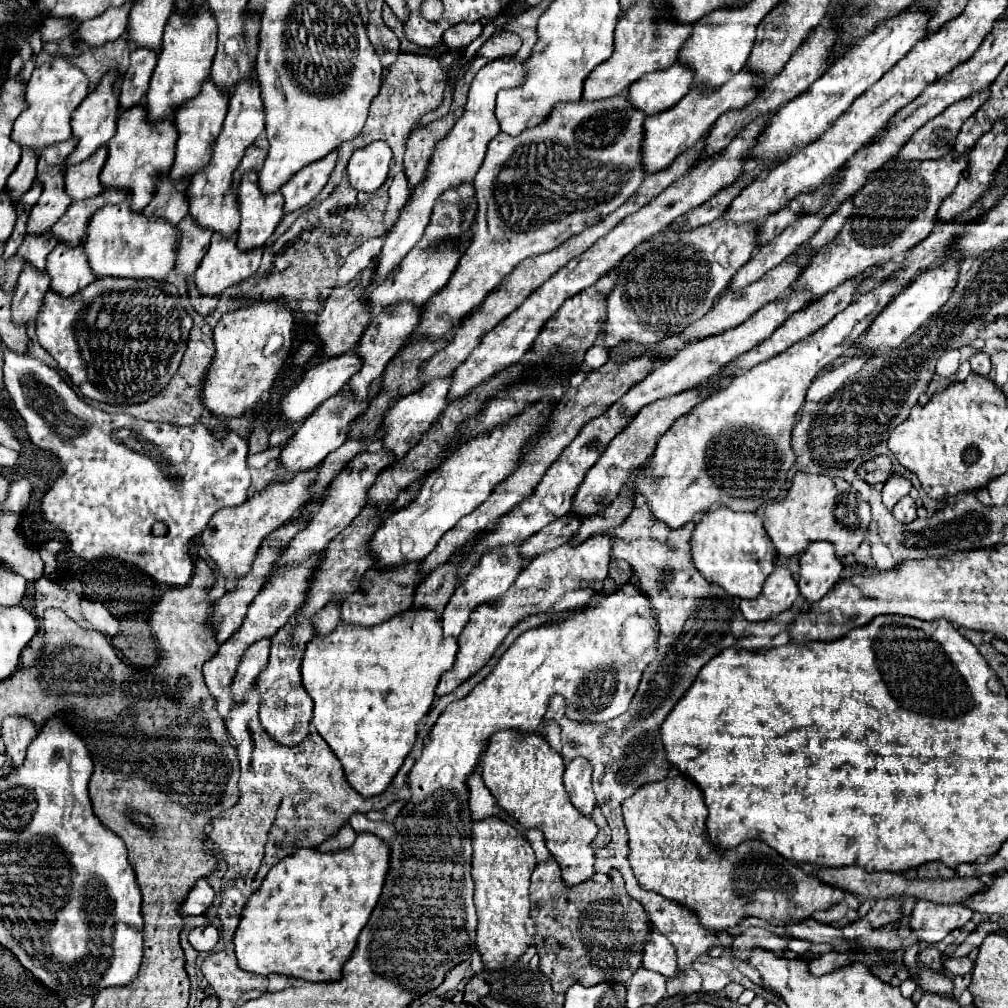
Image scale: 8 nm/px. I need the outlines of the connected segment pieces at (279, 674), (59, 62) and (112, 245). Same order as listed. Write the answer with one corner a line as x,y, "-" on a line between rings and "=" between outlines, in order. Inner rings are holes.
303,622
303,626
283,626
271,638
269,664
267,664
267,670
263,670
263,674
259,676
257,690
263,696
263,702
259,708
259,720
265,732
271,736
271,740
275,740
281,746
297,746
309,734
313,700
301,682
301,662
303,662
305,646
313,636
315,636
315,630
311,622
=
55,58
51,64
43,64
33,70
27,90
25,102
27,108
17,116
11,132
11,140
17,142
23,150
33,154
41,154
43,148
53,146
57,142
65,142
71,138
71,112
79,106
79,102
89,94
89,80
71,62
63,58
=
123,202
109,204
91,216
81,246
97,280
107,276
163,280
175,264
175,226
169,222
147,222
143,214
131,214

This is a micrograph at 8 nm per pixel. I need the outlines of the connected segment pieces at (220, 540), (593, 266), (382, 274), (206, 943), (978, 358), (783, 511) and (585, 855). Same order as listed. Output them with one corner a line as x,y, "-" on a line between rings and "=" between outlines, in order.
311,470
311,474
299,474
299,478
295,478
295,482
287,482
287,486
265,486
243,506
221,508
217,514
213,514
211,522
201,534
201,540
205,552
209,554
209,558
213,558
221,578
229,576
241,578
251,570
251,562
255,560
255,554
263,538
277,530
279,526
283,526
287,520
291,520
295,516
295,510
299,510
299,506
307,502
309,498
307,486
313,482
313,478
315,472
=
759,116
757,120
753,120
745,130
741,130
737,134
737,138
731,142
731,146
727,146
727,152
723,150
723,154
715,154
715,158
711,158
711,162
703,162
703,166
699,166
699,170
695,170
695,174
691,174
691,178
687,178
687,176
679,178
663,194
659,194
659,198
655,198
655,202
649,202
643,210
627,216
619,226
615,226
615,230
611,230
607,236
599,238
599,242
595,242
595,246
591,246
587,252
583,252
581,256
567,262
543,286
539,286
535,292
531,292
529,298
515,312
511,312
499,326
495,326
489,334
483,336
483,340
471,352
471,356
453,372
451,388
447,394
447,404
461,400
473,388
485,384
487,380
501,374
509,366
517,364
533,348
535,338
539,336
545,322
561,308
561,304
567,298
571,298
579,290
585,290
587,286
595,284
603,274
607,274
607,270
615,268
623,256
627,256
633,248
637,248
647,238
651,238
657,232
661,232
663,228
667,228
677,216
707,202
707,198
711,198
715,192
733,184
735,178
739,176
739,170
735,170
735,158
739,158
739,154
743,154
743,146
747,146
747,142
751,142
751,138
755,138
755,134
759,134
759,126
763,126
763,122
767,122
767,118
769,116
=
509,58
491,60
489,64
485,64
477,72
477,76
471,82
467,104
463,108
461,118
455,122
455,126
449,130
449,134
437,142
435,152
427,164
425,178
413,188
411,198
407,200
407,204
399,212
399,218
393,222
393,226
383,236
385,242
383,242
383,248
377,256
377,266
371,276
371,286
385,280
399,266
399,262
407,256
407,252
423,238
437,198
449,188
455,188
465,182
473,182
479,166
483,164
487,142
491,138
495,138
495,134
499,134
499,122
495,118
495,96
501,88
517,86
521,78
523,78
523,64
509,60
=
197,926
189,932
189,944
197,950
197,952
211,952
217,946
219,940
219,932
215,926
=
975,352
971,356
971,370
981,374
981,376
989,376
989,370
991,370
991,362
989,362
989,354
985,352
=
795,472
787,496
783,500
769,502
763,510
765,530
775,550
783,556
797,556
807,548
807,544
815,540
827,540
835,546
839,558
853,554
857,546
863,542
865,530
869,526
869,516
865,514
865,518
859,518
859,506
857,510
847,506
849,494
851,484
845,482
843,478
=
517,730
495,732
483,752
481,776
485,786
495,796
497,804
525,828
539,828
545,834
551,856
559,862
567,886
575,886
593,876
591,840
597,836
597,826
589,816
583,816
569,800
563,788
565,762
539,734
523,734

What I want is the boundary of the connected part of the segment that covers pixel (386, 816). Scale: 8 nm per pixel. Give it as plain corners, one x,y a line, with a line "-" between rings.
405,800
393,802
391,806
387,806
387,808
381,810
381,812
367,812
367,818
369,818
369,820
387,820
387,822
393,822
393,820
399,816
399,812
403,810
405,804
407,804

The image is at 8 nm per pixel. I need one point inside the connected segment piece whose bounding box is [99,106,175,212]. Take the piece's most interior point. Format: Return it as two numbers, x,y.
136,157

